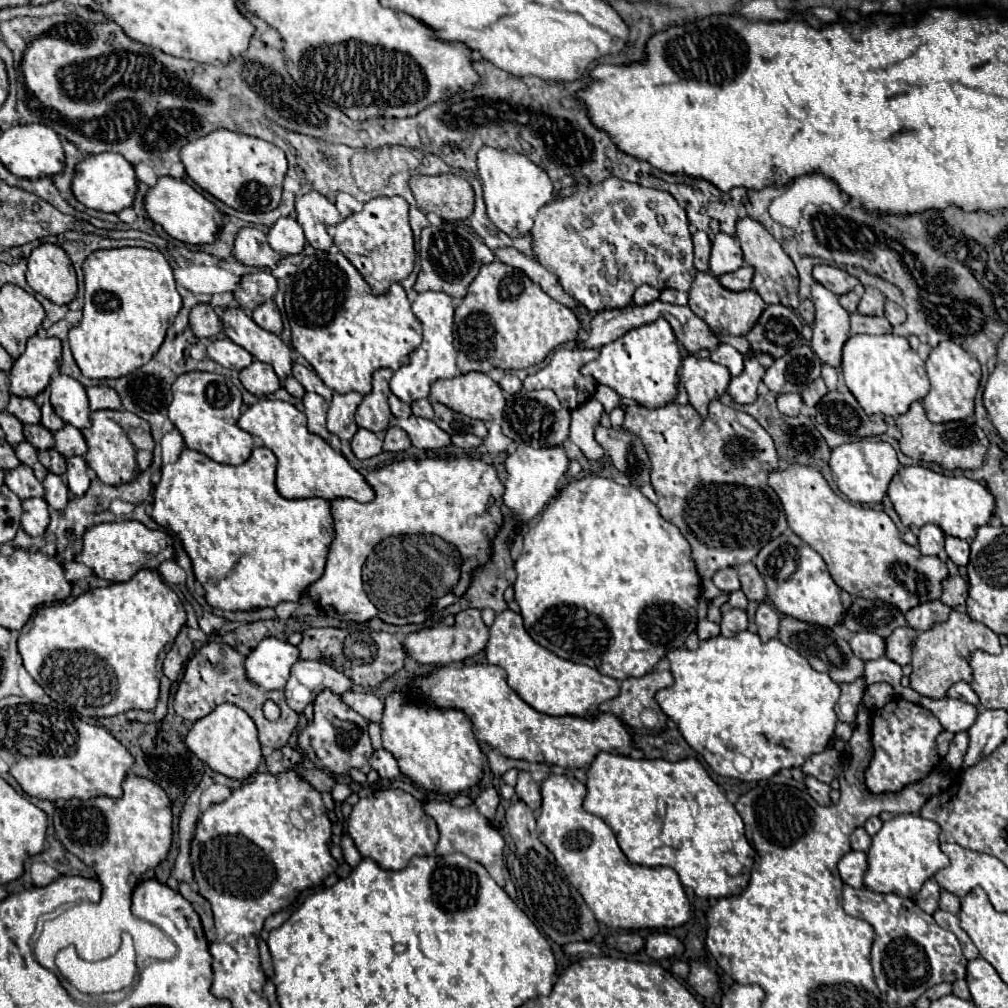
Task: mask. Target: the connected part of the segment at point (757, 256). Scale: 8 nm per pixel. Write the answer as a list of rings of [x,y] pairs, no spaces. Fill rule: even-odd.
[[[739,218],[737,224],[735,224],[735,234],[737,234],[737,240],[741,244],[745,264],[755,268],[753,288],[759,292],[759,296],[767,304],[783,304],[783,306],[795,310],[799,306],[799,298],[797,298],[797,288],[799,288],[797,270],[793,266],[791,258],[777,244],[777,240],[753,218]]]

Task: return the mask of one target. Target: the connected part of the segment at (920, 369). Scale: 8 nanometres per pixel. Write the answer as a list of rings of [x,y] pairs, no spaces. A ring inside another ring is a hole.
[[[897,334],[851,336],[843,346],[841,376],[865,414],[885,414],[893,418],[901,416],[909,410],[911,402],[923,400],[923,396],[929,392],[925,362],[909,346],[907,338]]]

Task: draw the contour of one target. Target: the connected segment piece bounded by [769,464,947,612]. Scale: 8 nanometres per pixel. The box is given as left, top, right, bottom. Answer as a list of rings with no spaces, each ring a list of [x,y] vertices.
[[[803,464],[771,470],[769,486],[783,504],[789,528],[821,554],[835,584],[851,596],[891,602],[901,612],[941,596],[941,582],[947,578],[945,564],[937,556],[923,556],[919,548],[905,544],[885,512],[839,498],[819,470]]]

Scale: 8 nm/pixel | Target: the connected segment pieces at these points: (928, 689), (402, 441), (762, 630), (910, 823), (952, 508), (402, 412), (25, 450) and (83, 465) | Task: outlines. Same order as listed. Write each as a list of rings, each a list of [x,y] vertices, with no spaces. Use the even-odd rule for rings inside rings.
[[[951,610],[945,622],[935,622],[929,630],[919,632],[917,642],[913,646],[913,662],[911,662],[911,676],[909,686],[927,698],[943,698],[951,684],[955,682],[969,682],[971,668],[969,668],[969,654],[973,650],[987,650],[989,654],[999,654],[1001,644],[995,632],[987,630],[987,626],[979,626],[979,622],[971,622],[965,612]]]
[[[389,426],[385,440],[383,440],[383,450],[401,452],[401,450],[407,450],[409,446],[411,446],[411,442],[409,442],[407,434],[399,426]]]
[[[763,602],[759,608],[757,608],[757,614],[755,614],[755,624],[757,624],[757,634],[761,636],[763,642],[767,642],[769,638],[775,638],[777,636],[777,630],[779,630],[779,614],[777,610],[769,604],[769,602]]]
[[[899,814],[883,822],[867,852],[869,870],[865,874],[865,886],[881,894],[891,892],[903,898],[913,898],[925,880],[949,864],[949,858],[939,848],[939,830],[941,828],[933,820],[917,814]]]
[[[923,466],[901,468],[891,480],[887,496],[905,526],[923,526],[931,522],[945,534],[957,536],[961,540],[973,540],[977,528],[989,524],[995,512],[995,496],[983,484],[965,476],[939,474]]]
[[[395,394],[389,396],[389,406],[391,406],[391,412],[395,418],[409,418],[411,416],[411,406],[401,402]]]
[[[21,442],[19,446],[15,446],[15,454],[17,454],[17,458],[19,458],[25,466],[29,466],[29,468],[35,472],[35,478],[37,478],[39,482],[43,482],[43,478],[47,476],[47,470],[43,470],[43,464],[41,464],[39,458],[37,458],[37,450],[35,450],[29,442]]]
[[[79,456],[67,458],[67,472],[65,472],[65,480],[69,490],[75,496],[83,496],[89,490],[89,470],[87,470],[87,462]]]

